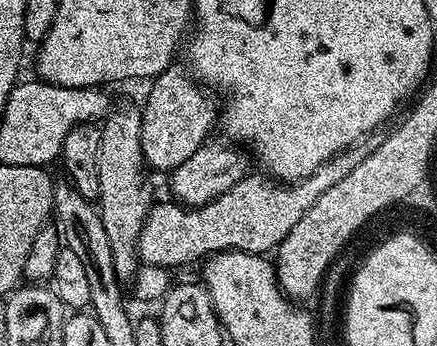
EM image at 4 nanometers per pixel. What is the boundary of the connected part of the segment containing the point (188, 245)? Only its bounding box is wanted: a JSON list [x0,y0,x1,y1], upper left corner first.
[139,146,364,270]

